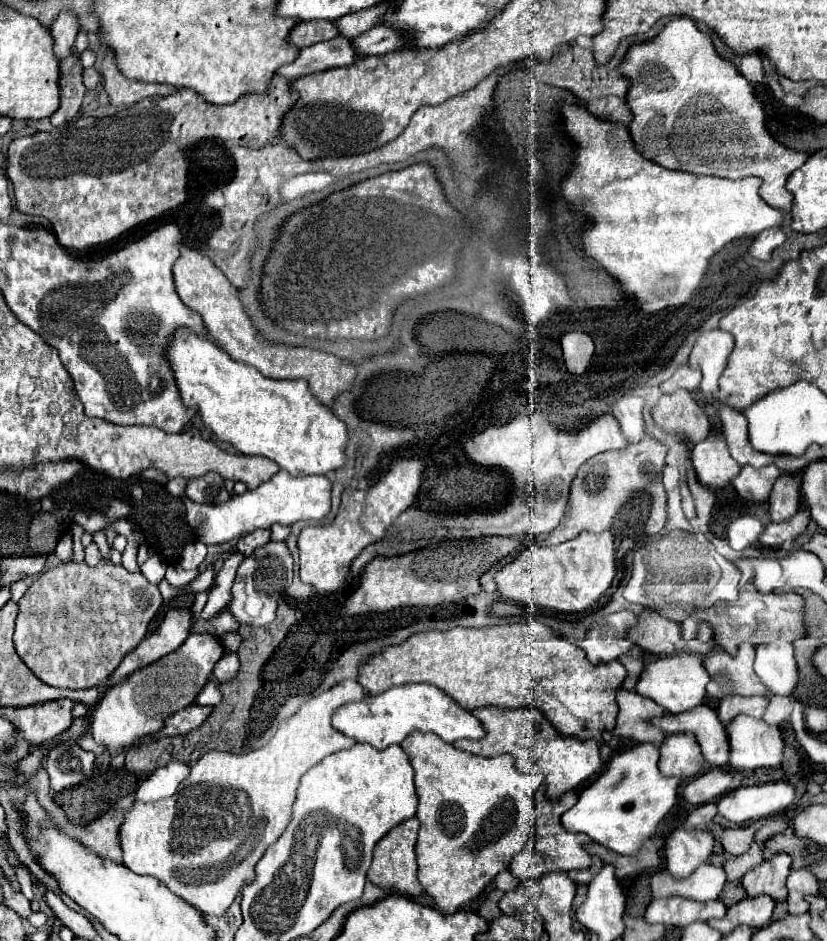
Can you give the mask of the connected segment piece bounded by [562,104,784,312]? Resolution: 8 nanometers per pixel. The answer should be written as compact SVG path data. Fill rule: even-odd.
M568 104L562 106L562 118L568 136L578 144L578 164L562 182L562 196L574 210L584 212L588 222L592 222L592 226L582 234L586 256L594 258L598 266L610 272L622 284L626 294L636 296L638 306L646 312L686 304L700 290L704 272L716 252L736 238L758 234L760 230L782 226L784 222L784 214L760 198L760 178L756 176L726 180L716 176L698 176L692 172L672 172L640 156L624 124L614 124L592 116L582 106Z

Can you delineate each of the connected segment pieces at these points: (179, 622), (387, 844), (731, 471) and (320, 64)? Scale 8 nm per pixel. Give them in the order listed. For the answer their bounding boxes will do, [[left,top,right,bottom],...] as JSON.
[[102,608,192,692],[368,818,422,896],[690,434,740,488],[280,36,358,80]]

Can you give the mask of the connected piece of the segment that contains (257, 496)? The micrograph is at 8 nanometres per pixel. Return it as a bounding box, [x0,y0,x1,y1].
[182,470,332,544]

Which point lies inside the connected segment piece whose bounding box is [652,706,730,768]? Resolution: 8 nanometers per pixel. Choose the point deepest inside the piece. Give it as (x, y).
(703, 723)

